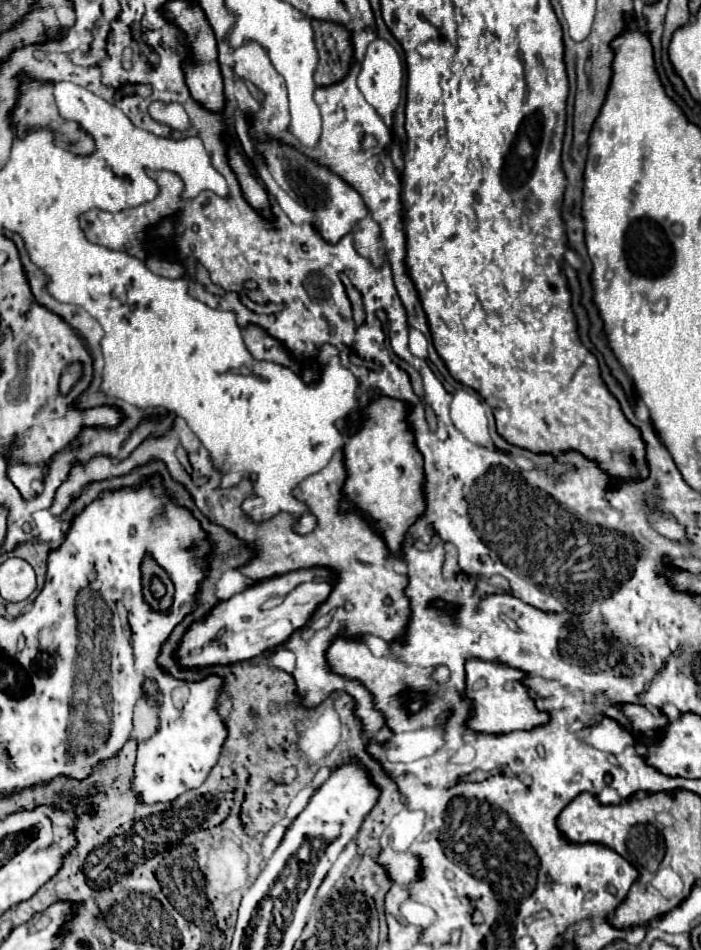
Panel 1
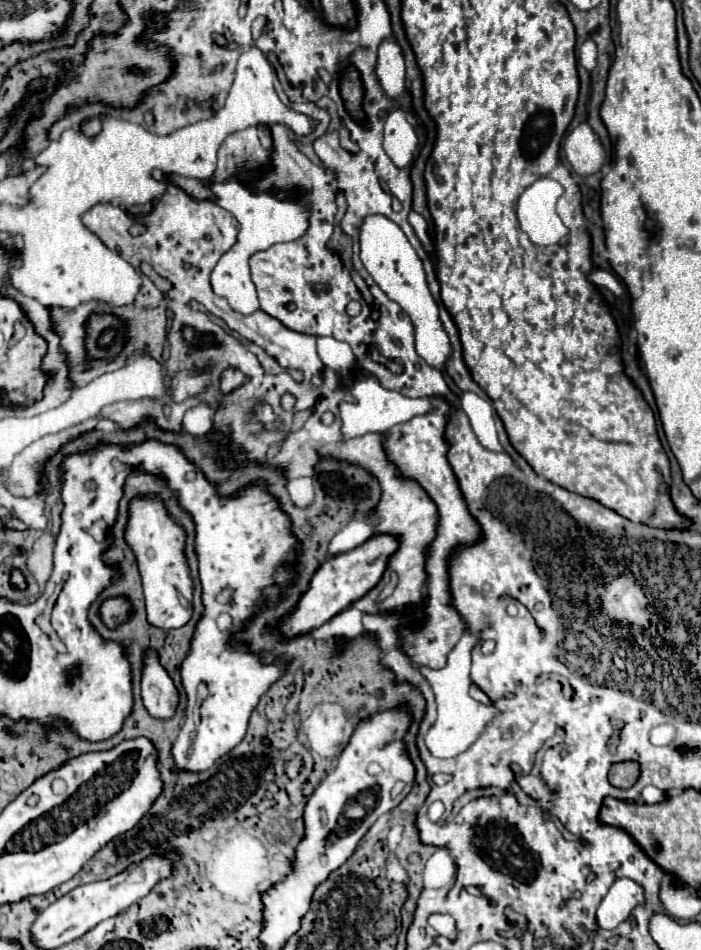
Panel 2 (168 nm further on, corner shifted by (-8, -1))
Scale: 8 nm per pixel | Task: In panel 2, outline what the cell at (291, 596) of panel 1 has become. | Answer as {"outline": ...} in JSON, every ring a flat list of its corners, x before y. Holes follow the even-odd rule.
{"outline":[[383,533,383,535,373,535,371,539,367,539,365,543,361,543,351,551,345,551,337,557,329,557,313,575,309,591,301,597,295,611,279,623,279,631,291,639,291,637,297,637,299,633,315,631,317,627,327,623,331,617,335,617,337,613,347,609,351,603,367,595,381,581,387,569,389,557,397,549,399,549,399,539,389,533]]}

